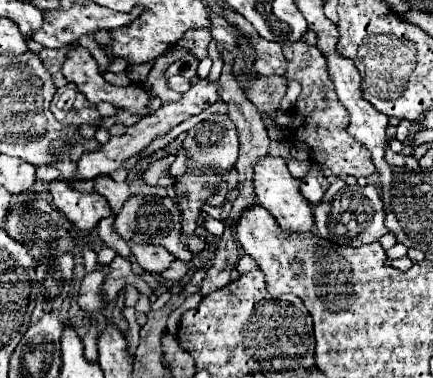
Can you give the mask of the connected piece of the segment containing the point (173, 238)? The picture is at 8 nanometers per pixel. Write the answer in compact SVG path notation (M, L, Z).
M132 195L130 201L126 201L122 213L116 215L114 219L114 231L126 241L126 243L152 243L152 245L162 245L168 249L176 259L188 263L192 261L192 253L182 245L180 233L182 233L182 215L174 207L170 197L164 199L144 199Z

